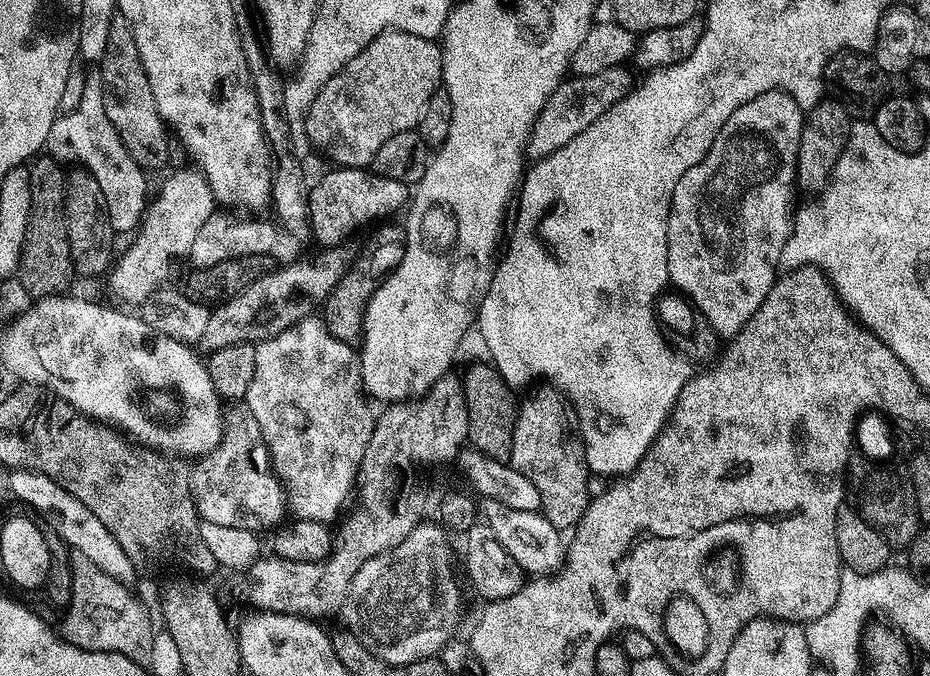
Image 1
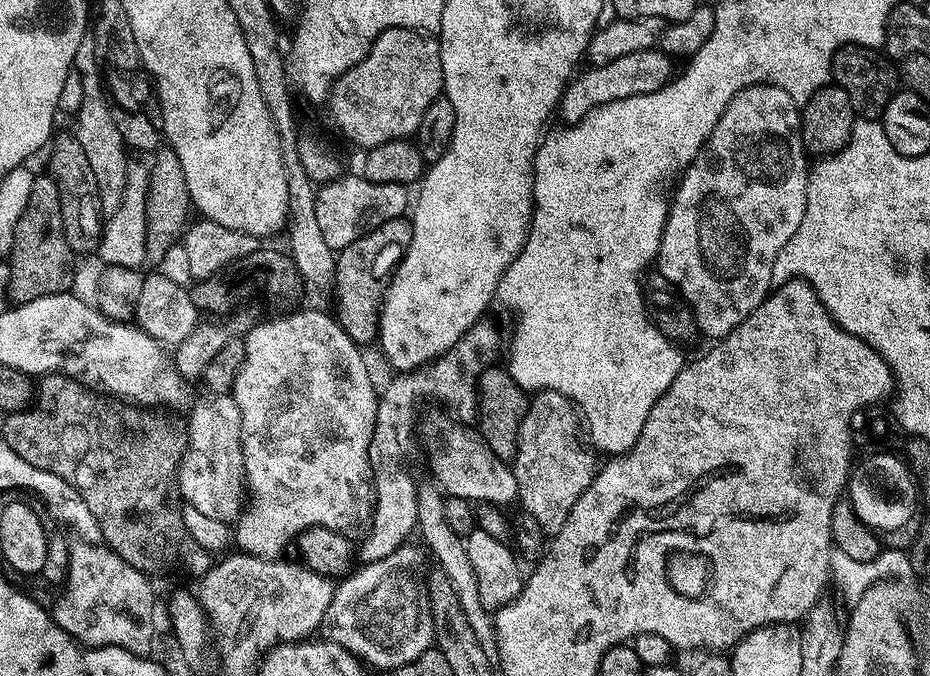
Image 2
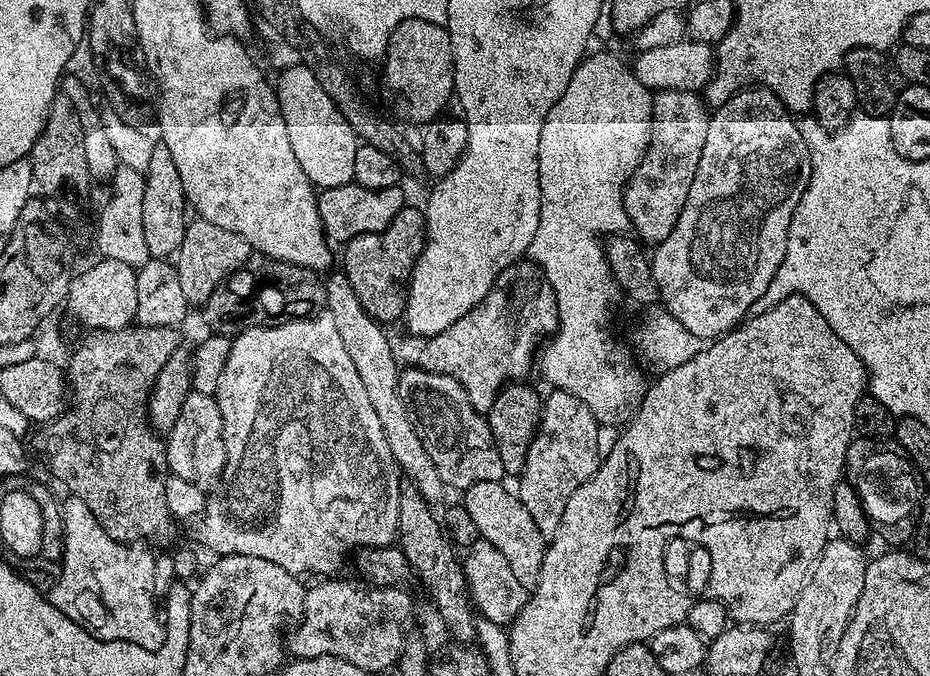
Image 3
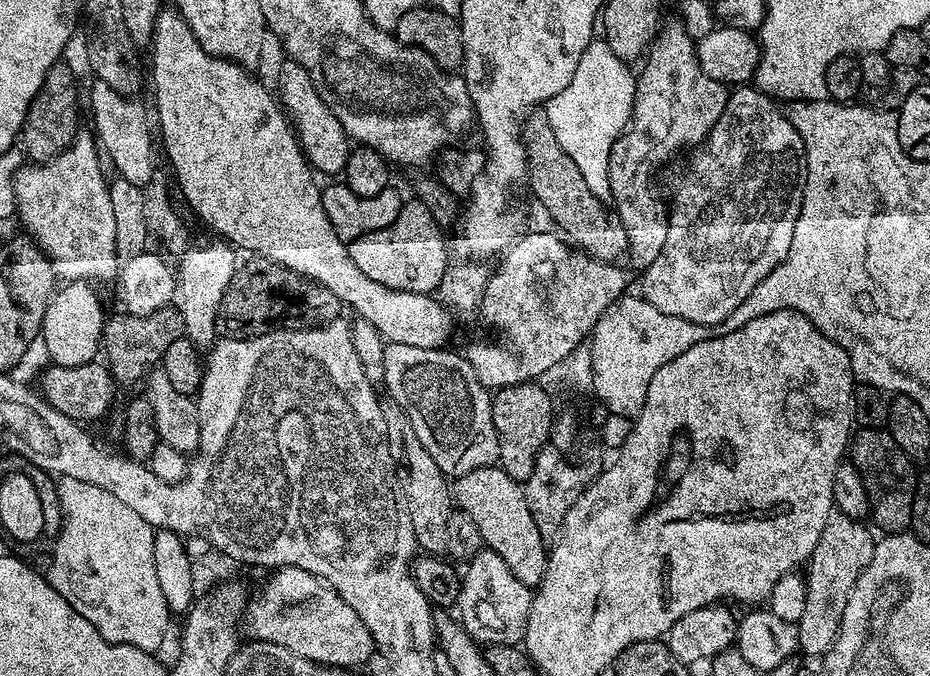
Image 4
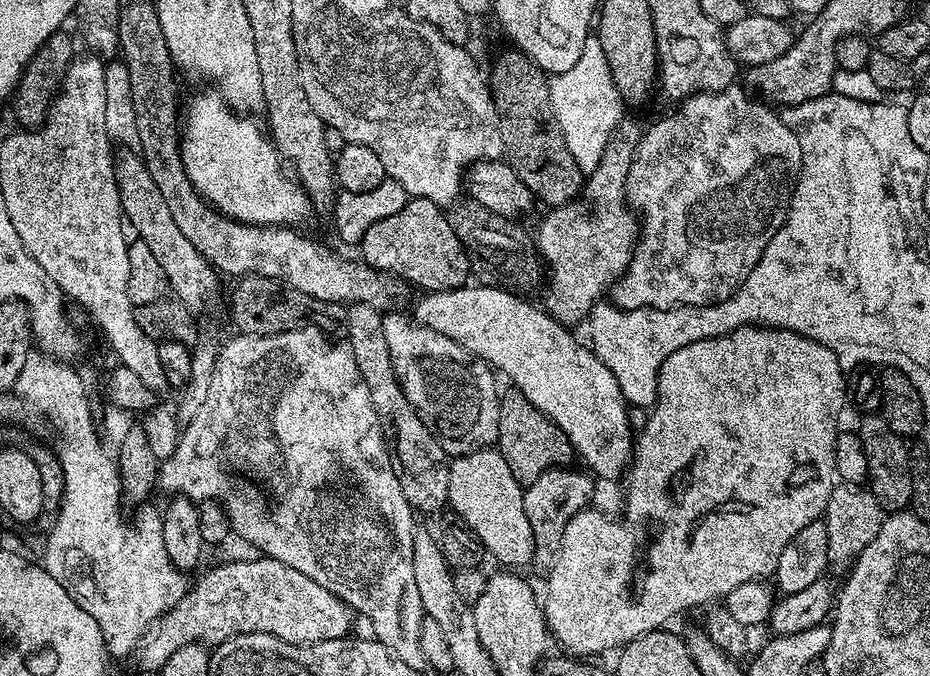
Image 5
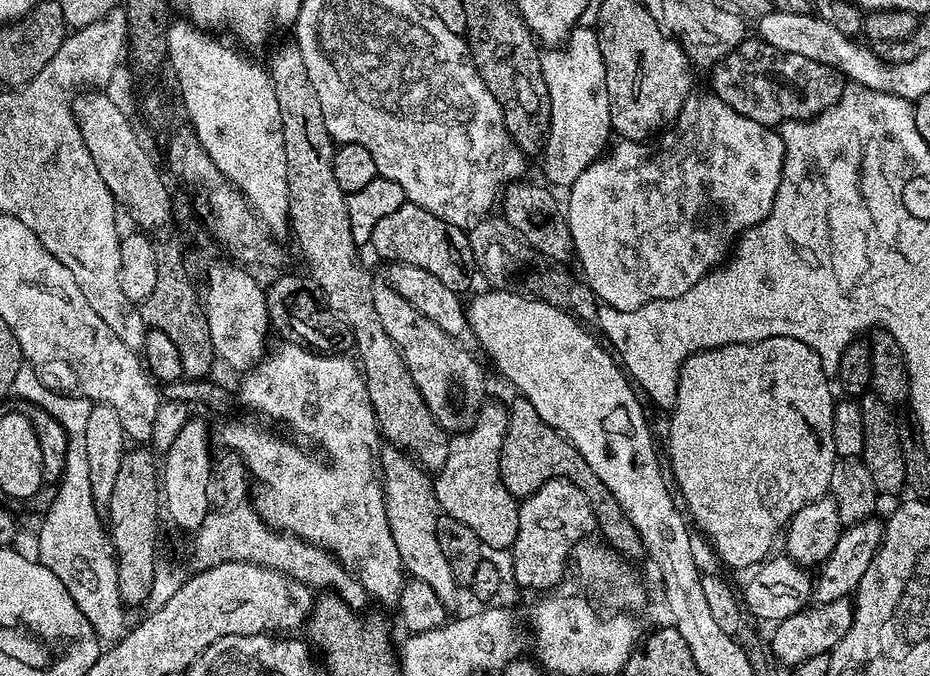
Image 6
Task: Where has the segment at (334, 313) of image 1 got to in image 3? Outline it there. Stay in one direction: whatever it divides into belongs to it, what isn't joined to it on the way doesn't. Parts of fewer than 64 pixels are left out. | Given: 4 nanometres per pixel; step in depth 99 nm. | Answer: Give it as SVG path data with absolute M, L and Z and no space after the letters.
M406 206L386 226L386 230L374 234L362 234L343 245L344 277L354 286L354 294L358 294L358 302L362 302L365 312L369 312L375 320L389 322L398 320L404 315L404 305L408 295L408 282L412 278L412 267L416 259L424 253L424 240L428 237L426 216L412 206Z

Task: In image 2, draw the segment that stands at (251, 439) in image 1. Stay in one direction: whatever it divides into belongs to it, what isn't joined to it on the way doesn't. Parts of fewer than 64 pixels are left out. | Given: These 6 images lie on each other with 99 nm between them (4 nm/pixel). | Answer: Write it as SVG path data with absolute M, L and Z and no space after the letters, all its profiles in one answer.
M228 394L200 400L188 416L186 447L180 458L178 483L181 497L211 520L233 521L242 510L244 455L240 449L240 411Z

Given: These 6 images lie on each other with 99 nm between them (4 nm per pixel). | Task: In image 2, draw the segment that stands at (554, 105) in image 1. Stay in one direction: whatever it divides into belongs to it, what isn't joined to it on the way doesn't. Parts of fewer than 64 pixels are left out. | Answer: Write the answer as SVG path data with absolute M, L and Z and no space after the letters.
M653 50L638 54L625 54L622 58L614 58L614 62L589 67L587 69L589 72L582 73L581 71L565 88L558 105L559 115L564 115L565 121L569 123L576 123L599 104L609 104L614 100L657 92L659 88L664 88L668 81L673 79L672 63L674 63L673 57L667 52Z

